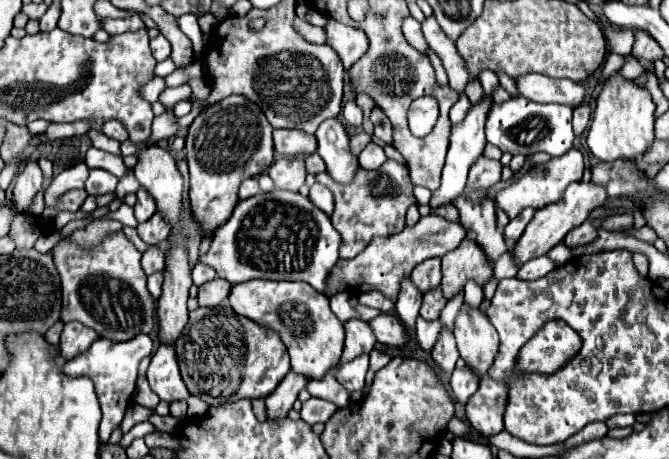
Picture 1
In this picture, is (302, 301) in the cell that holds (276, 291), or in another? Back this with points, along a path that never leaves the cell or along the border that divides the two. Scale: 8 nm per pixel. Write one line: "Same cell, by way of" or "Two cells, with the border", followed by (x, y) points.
Same cell, by way of (291, 287)

